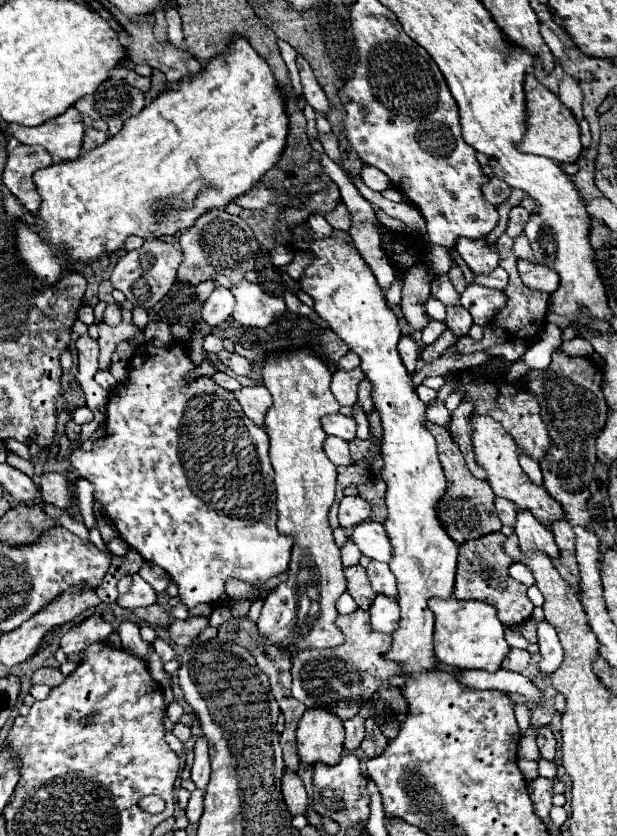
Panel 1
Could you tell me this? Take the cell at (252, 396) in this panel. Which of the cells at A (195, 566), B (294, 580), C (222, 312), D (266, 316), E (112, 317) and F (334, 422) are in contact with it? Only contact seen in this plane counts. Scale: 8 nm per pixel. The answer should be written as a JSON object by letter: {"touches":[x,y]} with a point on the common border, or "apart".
{"A":{"touches":[245,413]},"B":{"touches":[271,403]},"C":"apart","D":"apart","E":"apart","F":"apart"}

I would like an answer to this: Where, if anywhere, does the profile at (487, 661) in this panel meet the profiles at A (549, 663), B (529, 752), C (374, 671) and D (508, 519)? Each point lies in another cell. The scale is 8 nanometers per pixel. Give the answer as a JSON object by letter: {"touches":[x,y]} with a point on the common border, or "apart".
{"A":"apart","B":"apart","C":"apart","D":"apart"}

